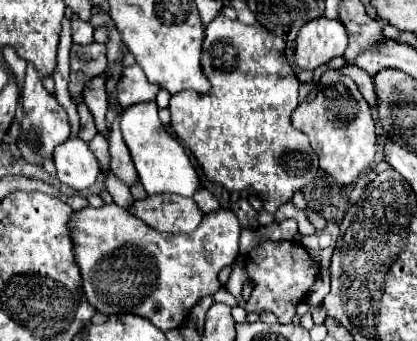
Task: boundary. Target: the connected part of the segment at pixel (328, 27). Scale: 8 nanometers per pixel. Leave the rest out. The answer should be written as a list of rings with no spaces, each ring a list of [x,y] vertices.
[[[324,16],[304,24],[296,38],[294,58],[296,64],[304,70],[316,70],[318,66],[328,64],[332,58],[344,54],[348,44],[344,26],[334,18],[328,20]]]

